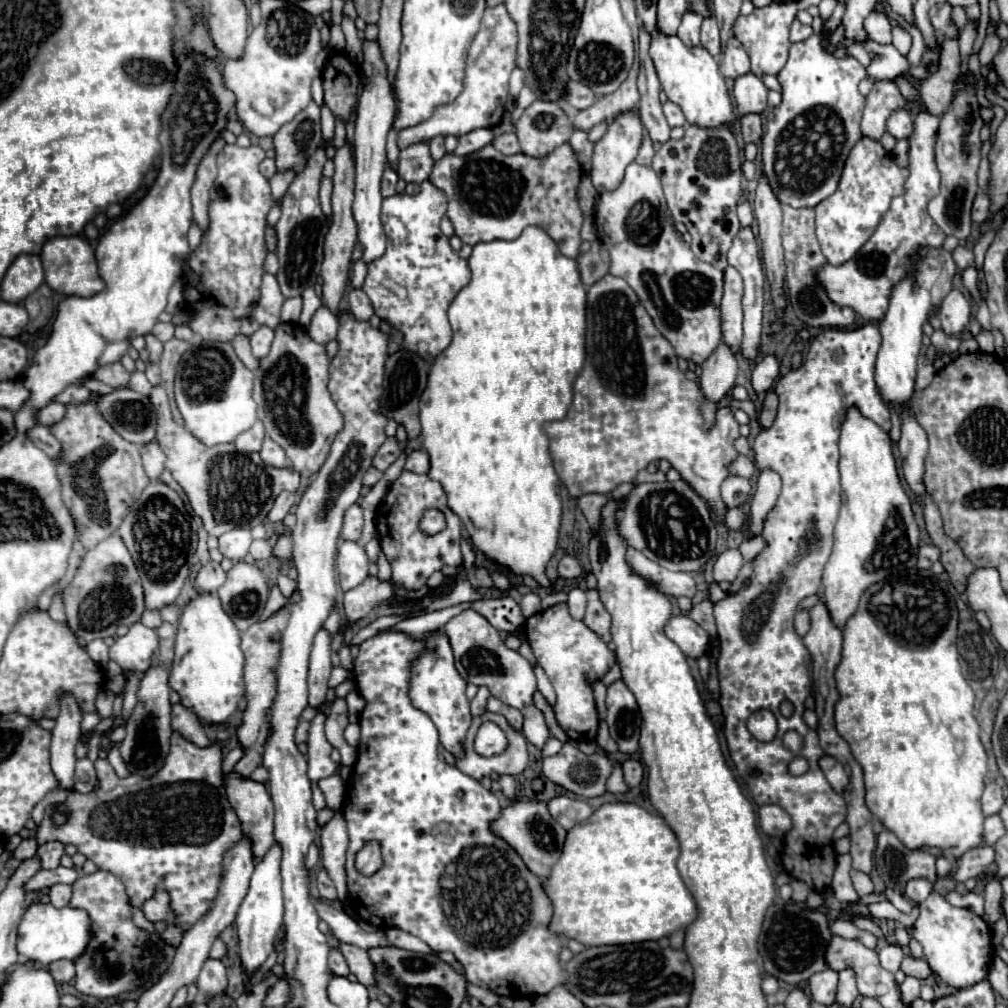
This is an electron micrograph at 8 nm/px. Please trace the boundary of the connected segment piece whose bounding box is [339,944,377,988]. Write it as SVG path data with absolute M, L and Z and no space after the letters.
M339 944L339 948L343 950L343 956L347 958L349 970L357 976L357 980L361 984L365 984L367 988L375 988L375 964L369 958L367 950L361 950L357 946L347 946L347 944Z

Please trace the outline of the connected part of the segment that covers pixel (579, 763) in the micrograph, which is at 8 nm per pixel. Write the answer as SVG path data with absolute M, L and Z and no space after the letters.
M565 744L559 754L543 760L543 774L581 798L603 796L611 772L613 764L605 754L583 754L573 744Z

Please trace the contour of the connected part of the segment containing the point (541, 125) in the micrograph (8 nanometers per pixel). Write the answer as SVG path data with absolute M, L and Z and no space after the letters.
M535 100L517 120L515 134L523 154L541 158L557 146L569 142L573 124L559 102Z

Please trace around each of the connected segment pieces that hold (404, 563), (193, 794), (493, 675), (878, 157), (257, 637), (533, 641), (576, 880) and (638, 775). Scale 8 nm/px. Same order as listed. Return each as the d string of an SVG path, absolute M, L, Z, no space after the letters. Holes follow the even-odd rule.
M403 470L401 476L391 484L385 500L381 502L381 506L377 510L375 524L377 524L377 534L379 534L379 540L381 540L381 548L383 548L387 560L391 562L391 568L393 568L391 580L395 582L395 586L421 588L421 586L425 586L427 578L435 570L441 570L445 564L461 564L463 562L461 546L459 546L459 542L461 542L461 520L447 506L447 496L445 496L441 484L435 482L435 480L431 480L427 474L415 474L415 472ZM427 508L439 508L447 516L447 530L439 532L437 536L425 536L425 534L421 534L421 530L419 530L419 518L421 518L423 510L427 510Z
M179 732L171 736L171 750L167 754L165 766L145 778L139 774L131 774L127 778L119 778L107 760L97 760L95 768L101 768L101 784L91 794L71 794L67 802L59 806L47 806L45 818L37 826L37 842L61 842L73 844L77 852L85 854L89 860L99 864L99 870L113 872L127 890L127 896L133 906L141 906L143 900L153 896L155 888L165 888L171 894L171 908L175 912L175 922L189 930L211 906L217 896L217 886L221 880L221 856L229 846L239 842L243 836L241 822L227 800L223 786L223 754L217 742L201 748L191 740L183 738ZM53 812L65 812L67 820L63 824L55 824Z
M465 610L453 616L443 630L453 646L455 668L459 670L459 674L475 686L487 686L489 692L495 698L499 698L503 704L517 708L523 714L523 736L541 750L549 740L549 728L545 724L543 712L533 702L533 694L537 692L537 682L531 664L517 650L507 648L499 632L475 610Z
M863 136L849 152L839 186L835 194L825 198L815 208L817 220L817 240L827 262L833 266L851 260L857 250L871 238L881 216L889 210L893 196L903 194L903 184L907 180L907 170L899 168L891 154L881 146L879 140Z
M283 608L275 612L269 620L253 624L247 632L241 636L241 650L245 654L245 686L247 686L247 710L243 710L243 726L239 726L237 736L241 746L245 748L245 756L235 764L235 770L239 774L249 776L261 762L259 754L263 752L263 742L267 738L267 706L271 706L271 698L275 698L275 678L271 678L271 670L267 666L275 666L275 658L279 658L279 630L287 626L287 618L283 618Z
M555 604L551 608L527 618L525 636L527 636L527 642L529 642L537 662L543 666L543 670L547 672L547 678L551 680L551 684L555 688L555 694L557 694L555 714L557 714L559 726L575 742L593 742L597 738L599 718L597 718L597 710L595 710L593 690L587 684L587 680L603 678L603 674L615 662L613 652L583 622L573 620L569 616L567 604Z
M603 804L591 818L567 832L561 858L553 864L551 876L543 882L543 890L553 902L549 930L575 938L585 946L603 946L659 940L679 928L687 928L695 920L697 910L691 892L679 876L677 858L679 842L661 816L653 816L637 804Z
M627 758L627 760L623 762L623 772L625 772L625 782L627 782L631 788L635 788L635 786L641 784L641 780L643 780L643 764L641 764L639 760Z

